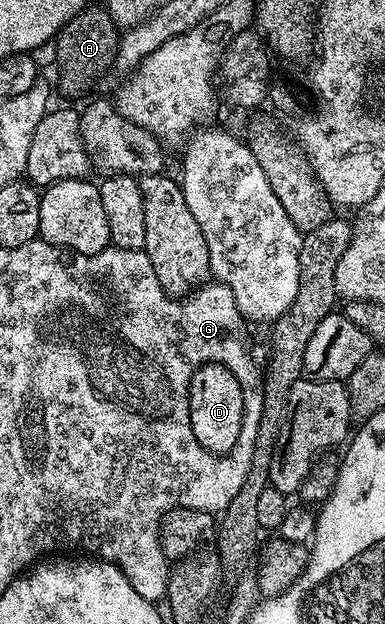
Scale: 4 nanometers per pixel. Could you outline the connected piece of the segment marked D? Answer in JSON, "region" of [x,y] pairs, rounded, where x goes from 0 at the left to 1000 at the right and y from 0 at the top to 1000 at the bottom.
{"region":[[[579,580],[522,585],[499,599],[499,611],[488,620],[488,643],[494,644],[494,683],[504,689],[504,702],[514,702],[519,713],[538,724],[564,728],[600,721],[618,708],[618,689],[629,689],[629,670],[634,668],[634,622],[623,615],[621,601],[592,591]]]}

